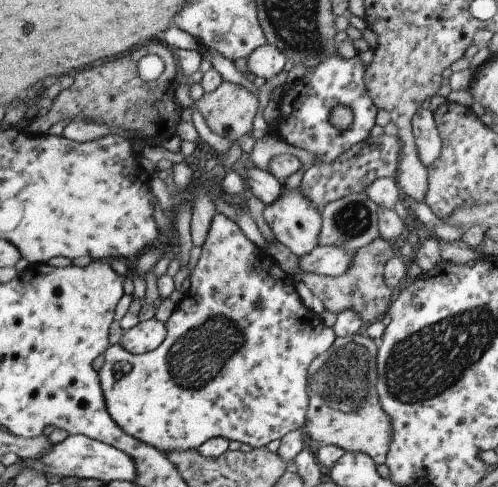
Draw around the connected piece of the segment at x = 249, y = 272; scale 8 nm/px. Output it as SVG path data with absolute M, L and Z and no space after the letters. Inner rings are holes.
M216 212L211 218L211 224L207 230L205 242L201 245L200 256L195 264L195 268L188 277L189 288L181 297L181 300L174 306L171 315L164 322L165 338L163 342L149 352L143 354L131 354L117 343L108 346L103 352L103 364L97 376L103 394L103 402L107 409L109 418L125 434L156 448L161 452L171 452L178 450L191 450L197 448L202 442L213 437L221 437L237 442L249 444L252 448L264 447L271 440L279 440L287 432L297 430L304 422L307 410L307 366L311 364L313 358L326 352L327 348L333 344L335 335L332 327L325 327L321 324L319 315L305 308L299 300L295 290L296 282L290 273L283 272L262 248L259 248L248 240L239 227L227 216Z

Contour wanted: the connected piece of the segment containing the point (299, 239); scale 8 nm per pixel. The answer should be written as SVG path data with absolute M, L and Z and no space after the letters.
M281 186L281 194L277 200L263 208L263 220L273 233L274 240L277 240L286 250L289 250L295 257L305 256L307 252L317 247L317 234L320 230L320 211L311 206L311 202L301 194L299 186L287 191L285 186Z

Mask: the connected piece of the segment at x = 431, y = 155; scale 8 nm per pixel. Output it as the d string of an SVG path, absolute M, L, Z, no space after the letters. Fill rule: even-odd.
M426 105L419 107L410 120L410 128L413 134L417 158L423 167L431 166L431 162L439 156L441 139L435 128L434 118Z

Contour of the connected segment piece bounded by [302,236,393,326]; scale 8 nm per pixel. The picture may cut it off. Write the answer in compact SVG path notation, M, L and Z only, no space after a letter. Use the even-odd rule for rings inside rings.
M377 236L373 242L369 242L367 246L359 248L352 254L351 266L341 276L323 276L305 272L303 284L315 298L319 298L324 310L333 314L353 310L361 318L363 326L366 326L377 321L379 316L386 312L393 297L383 282L384 264L392 256L392 249L391 242L387 242L385 238L381 240L381 236Z

